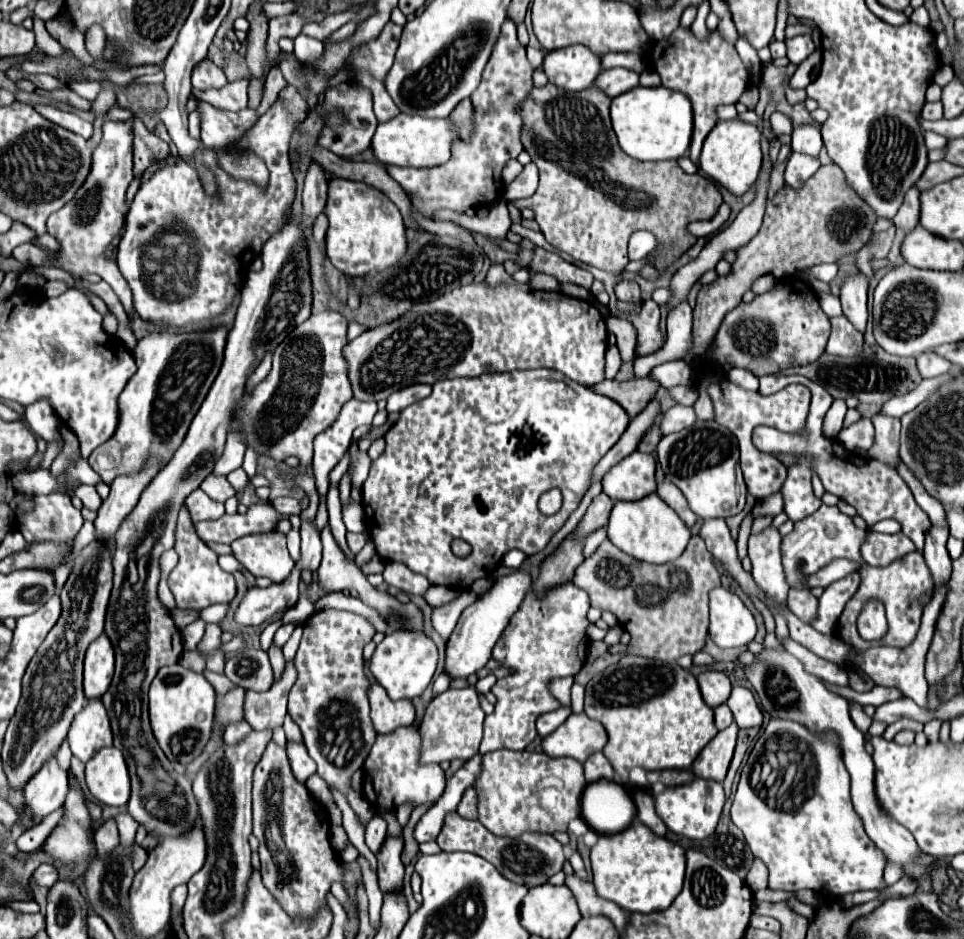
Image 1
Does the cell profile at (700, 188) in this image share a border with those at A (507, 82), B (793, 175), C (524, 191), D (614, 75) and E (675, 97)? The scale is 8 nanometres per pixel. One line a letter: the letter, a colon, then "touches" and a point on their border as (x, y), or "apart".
A: touches (521, 118)
B: apart
C: touches (537, 184)
D: touches (603, 91)
E: touches (622, 149)

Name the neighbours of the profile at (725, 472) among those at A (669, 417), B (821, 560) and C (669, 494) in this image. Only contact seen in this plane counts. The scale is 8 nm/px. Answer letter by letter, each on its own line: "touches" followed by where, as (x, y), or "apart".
A: touches (680, 430)
B: apart
C: touches (684, 496)

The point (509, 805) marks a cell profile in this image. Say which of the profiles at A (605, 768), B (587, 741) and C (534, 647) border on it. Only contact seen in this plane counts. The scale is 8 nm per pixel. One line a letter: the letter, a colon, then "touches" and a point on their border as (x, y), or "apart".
A: touches (584, 774)
B: touches (563, 757)
C: touches (503, 748)

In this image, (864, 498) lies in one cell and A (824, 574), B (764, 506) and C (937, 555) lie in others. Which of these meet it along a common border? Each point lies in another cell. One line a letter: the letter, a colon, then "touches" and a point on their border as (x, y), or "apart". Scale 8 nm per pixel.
A: apart
B: touches (782, 500)
C: touches (924, 539)

